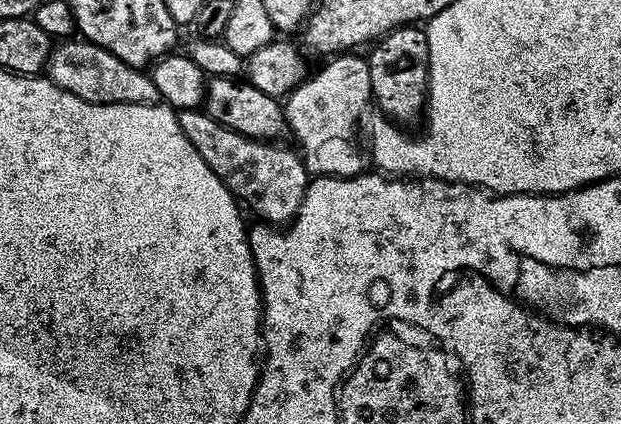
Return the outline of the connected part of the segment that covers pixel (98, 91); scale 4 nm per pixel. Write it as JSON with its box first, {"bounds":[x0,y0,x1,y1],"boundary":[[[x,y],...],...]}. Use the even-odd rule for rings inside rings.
{"bounds":[46,37,161,105],"boundary":[[[72,37],[53,46],[46,64],[46,75],[54,85],[66,89],[66,93],[74,93],[74,97],[82,97],[82,101],[87,103],[146,105],[161,102],[158,85],[154,85],[147,70],[126,65],[126,61],[114,57],[112,51],[102,49],[83,37]]]}

